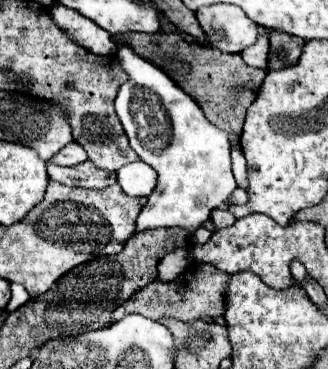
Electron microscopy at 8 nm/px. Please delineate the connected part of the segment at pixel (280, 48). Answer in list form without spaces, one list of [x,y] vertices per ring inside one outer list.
[[[270,32],[270,54],[268,54],[268,70],[280,70],[294,66],[302,54],[304,40],[286,32]]]

